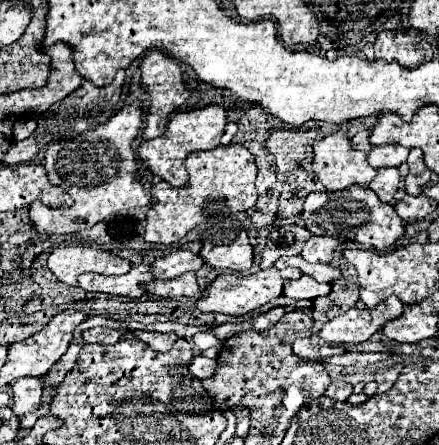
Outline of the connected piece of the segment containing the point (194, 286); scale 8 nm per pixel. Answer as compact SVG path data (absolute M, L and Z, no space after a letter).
M185 272L175 280L149 280L145 284L145 290L161 298L199 298L201 296L195 272Z

